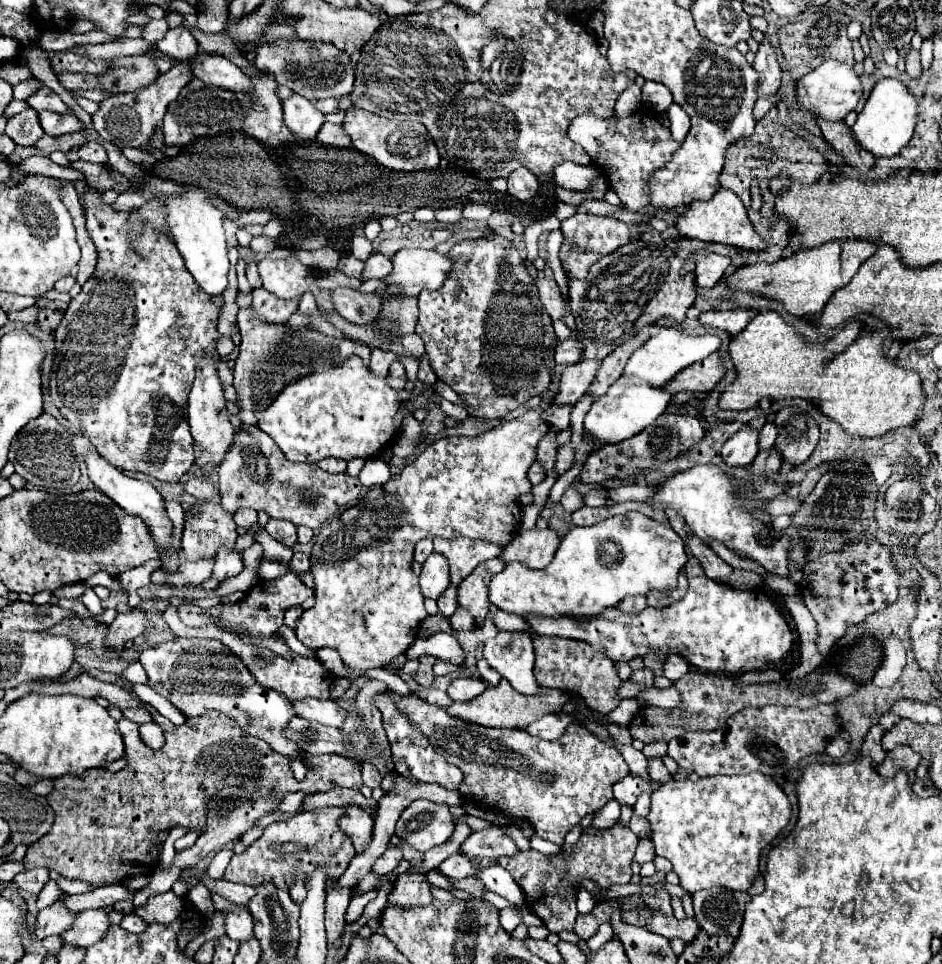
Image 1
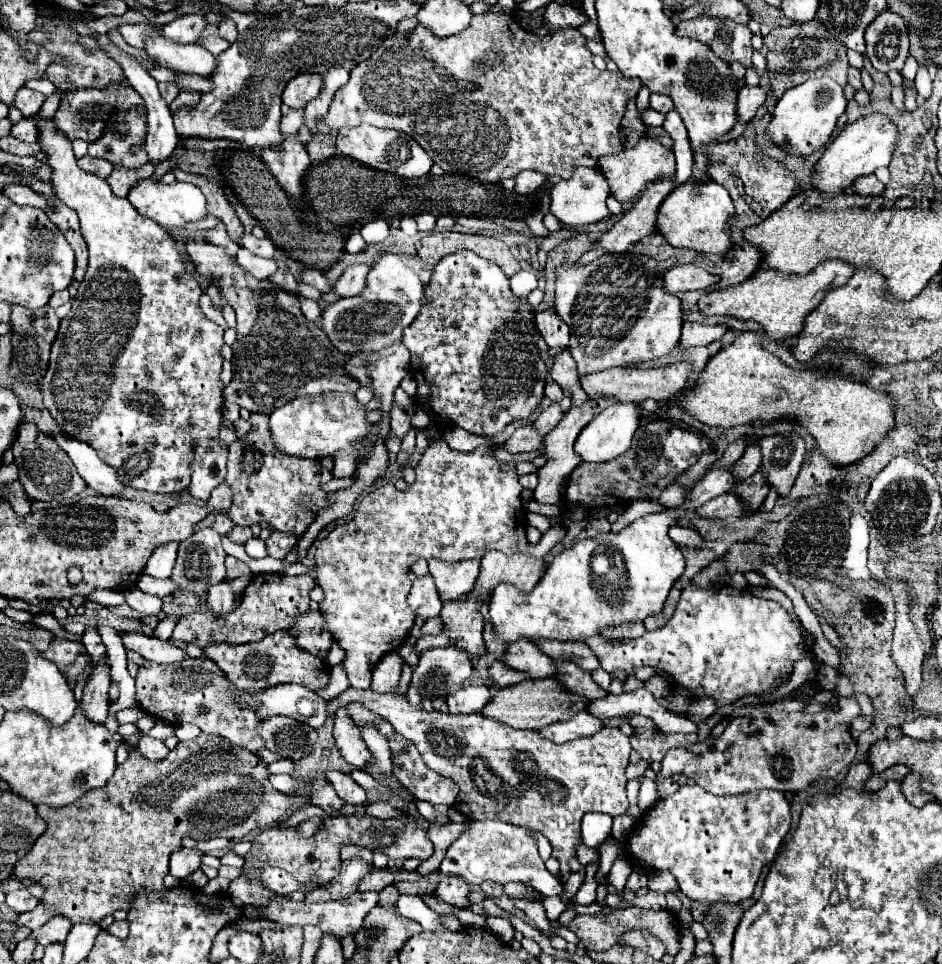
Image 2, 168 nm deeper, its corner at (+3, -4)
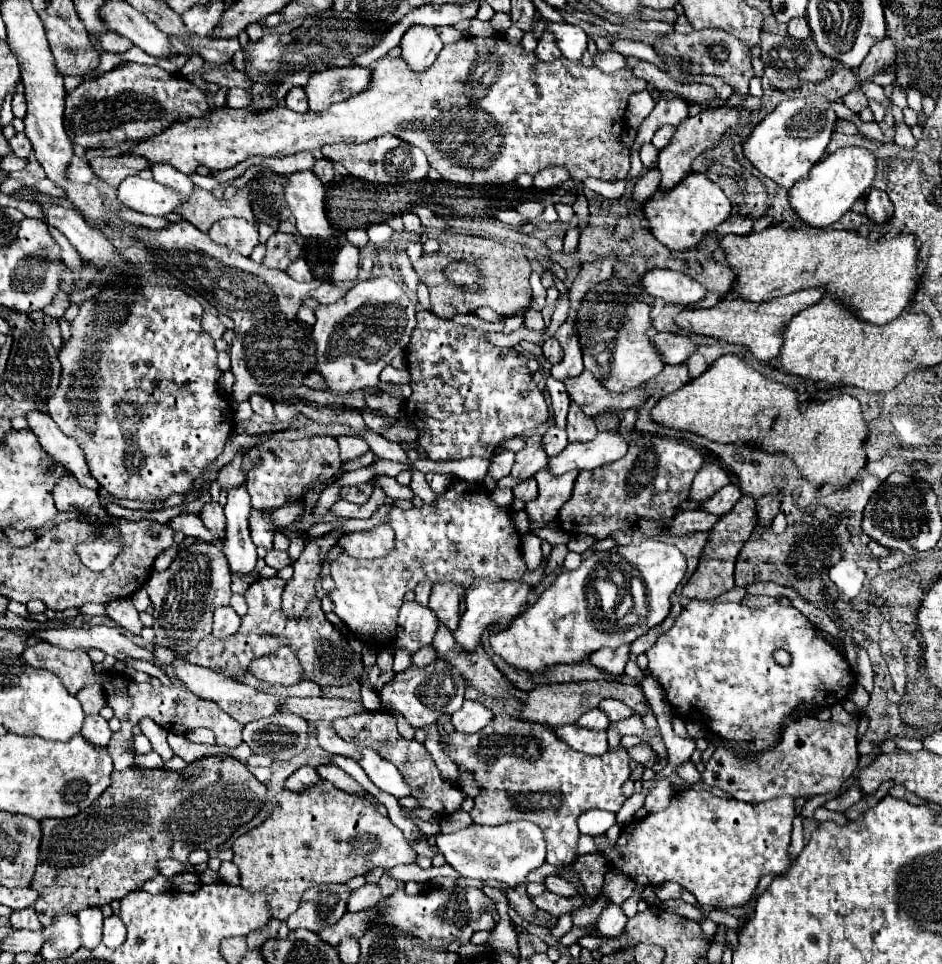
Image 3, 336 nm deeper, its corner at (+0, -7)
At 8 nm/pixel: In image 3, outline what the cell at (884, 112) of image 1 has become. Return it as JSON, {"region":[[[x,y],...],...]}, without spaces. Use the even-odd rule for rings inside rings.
{"region":[[[845,146],[837,152],[825,156],[821,162],[817,162],[807,180],[795,182],[795,186],[789,190],[789,200],[795,212],[803,222],[809,226],[831,226],[837,222],[847,210],[851,210],[853,202],[867,194],[867,190],[873,184],[873,178],[877,174],[877,156],[867,148],[857,146]]]}

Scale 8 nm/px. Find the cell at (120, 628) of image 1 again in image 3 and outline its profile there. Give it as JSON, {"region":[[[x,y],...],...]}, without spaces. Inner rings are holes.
{"region":[[[89,714],[85,716],[85,722],[83,722],[83,728],[81,728],[81,734],[97,744],[97,746],[107,746],[109,740],[111,740],[111,730],[109,730],[109,722],[99,716],[99,714]]]}

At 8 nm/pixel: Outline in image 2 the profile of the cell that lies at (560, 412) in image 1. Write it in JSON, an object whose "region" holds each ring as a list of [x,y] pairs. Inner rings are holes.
{"region":[[[522,425],[522,427],[518,427],[518,429],[514,431],[514,435],[506,441],[506,451],[512,453],[512,455],[530,453],[530,451],[542,449],[542,443],[544,443],[544,437],[538,435],[532,425]]]}

